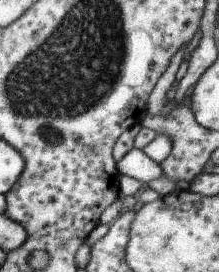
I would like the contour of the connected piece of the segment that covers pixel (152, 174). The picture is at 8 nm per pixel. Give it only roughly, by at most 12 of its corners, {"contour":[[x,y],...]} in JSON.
{"contour":[[131,149],[116,165],[119,175],[144,185],[165,177],[142,149]]}

